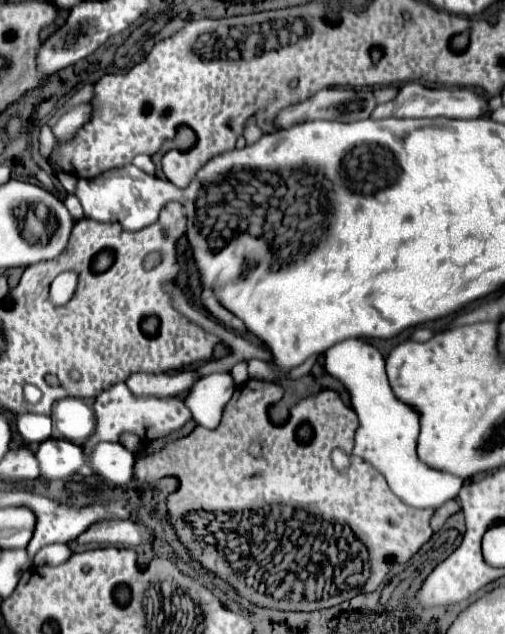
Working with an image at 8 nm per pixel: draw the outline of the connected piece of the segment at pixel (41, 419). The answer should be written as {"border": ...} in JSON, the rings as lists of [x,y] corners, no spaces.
{"border":[[[24,413],[16,415],[16,433],[20,435],[24,445],[34,445],[50,439],[50,417],[44,415],[34,415],[34,413]]]}

